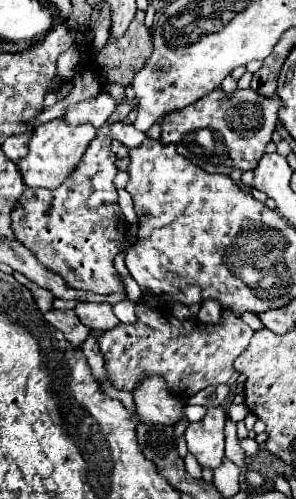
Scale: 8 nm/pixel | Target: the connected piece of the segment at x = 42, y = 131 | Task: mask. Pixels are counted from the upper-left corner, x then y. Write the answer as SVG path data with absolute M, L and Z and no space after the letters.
M51 120L47 124L41 124L33 130L31 142L29 142L29 154L19 160L19 172L23 176L23 182L31 188L55 188L61 186L67 174L75 170L79 164L79 158L87 150L89 142L95 138L97 130L93 126L81 124L81 126L71 126L65 124L63 120Z

